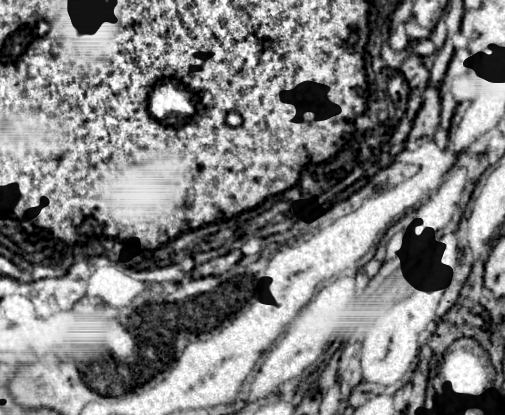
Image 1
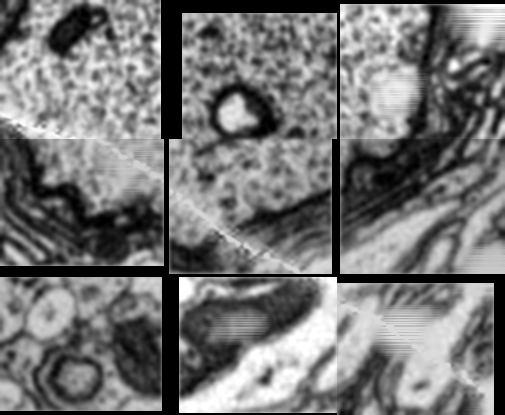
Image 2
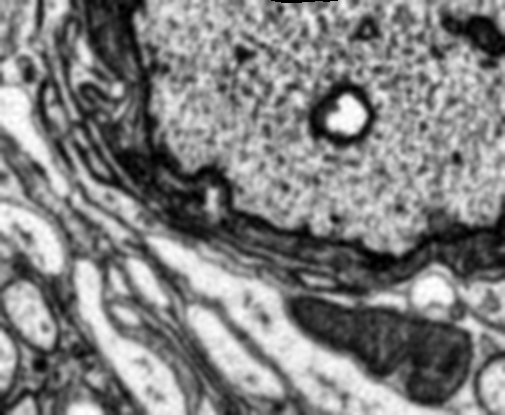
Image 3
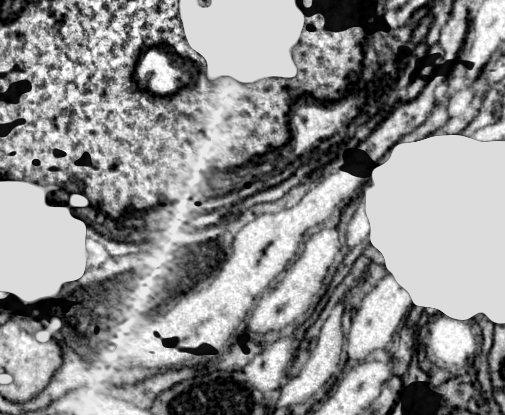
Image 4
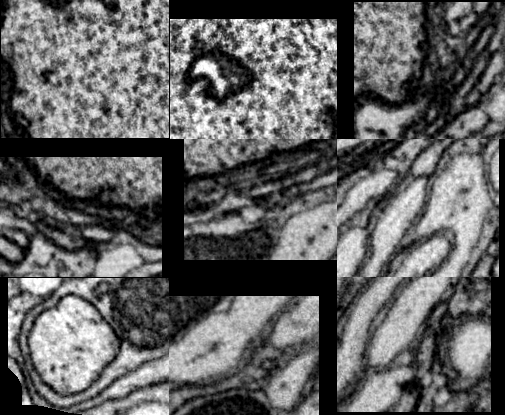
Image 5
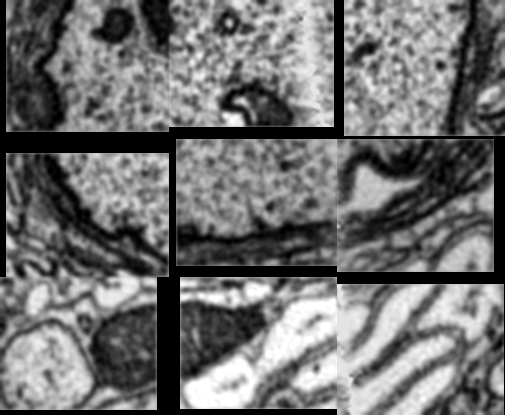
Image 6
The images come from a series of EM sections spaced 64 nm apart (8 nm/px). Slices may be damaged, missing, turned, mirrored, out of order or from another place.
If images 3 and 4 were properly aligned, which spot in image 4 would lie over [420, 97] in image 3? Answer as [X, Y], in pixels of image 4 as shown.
[81, 62]

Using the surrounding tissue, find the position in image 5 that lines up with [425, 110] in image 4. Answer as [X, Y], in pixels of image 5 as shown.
[483, 117]

